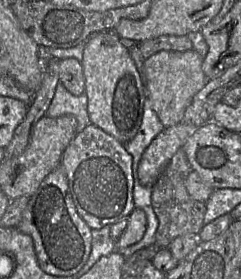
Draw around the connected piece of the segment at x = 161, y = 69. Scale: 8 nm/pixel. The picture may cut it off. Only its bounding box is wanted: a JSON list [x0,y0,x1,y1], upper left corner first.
[143,50,206,128]

